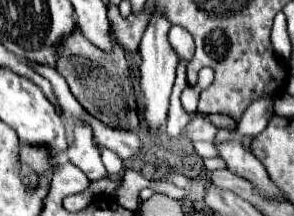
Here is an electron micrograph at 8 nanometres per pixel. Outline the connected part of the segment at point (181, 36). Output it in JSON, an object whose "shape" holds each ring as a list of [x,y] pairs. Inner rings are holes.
{"shape":[[[172,26],[172,48],[174,48],[180,62],[188,64],[190,58],[194,58],[194,40],[180,26]]]}

